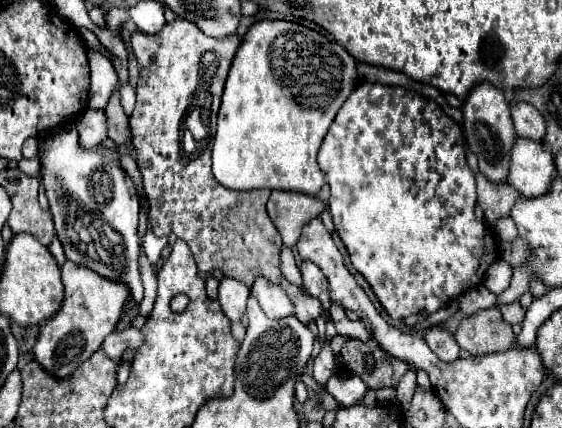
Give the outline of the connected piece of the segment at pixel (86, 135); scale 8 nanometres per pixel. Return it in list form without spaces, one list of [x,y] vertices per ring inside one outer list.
[[[86,109],[78,115],[76,127],[80,133],[80,143],[84,147],[94,147],[96,143],[108,139],[108,119],[102,109]]]

